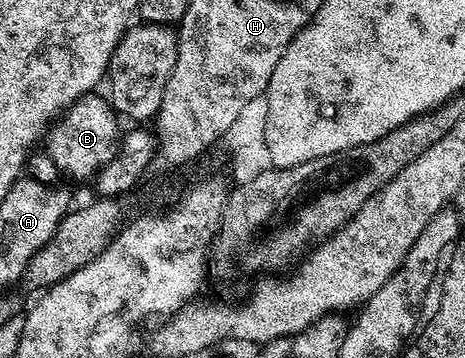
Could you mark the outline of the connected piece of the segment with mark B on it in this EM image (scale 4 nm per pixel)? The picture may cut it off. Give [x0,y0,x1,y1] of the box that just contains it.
[46,92,122,181]

